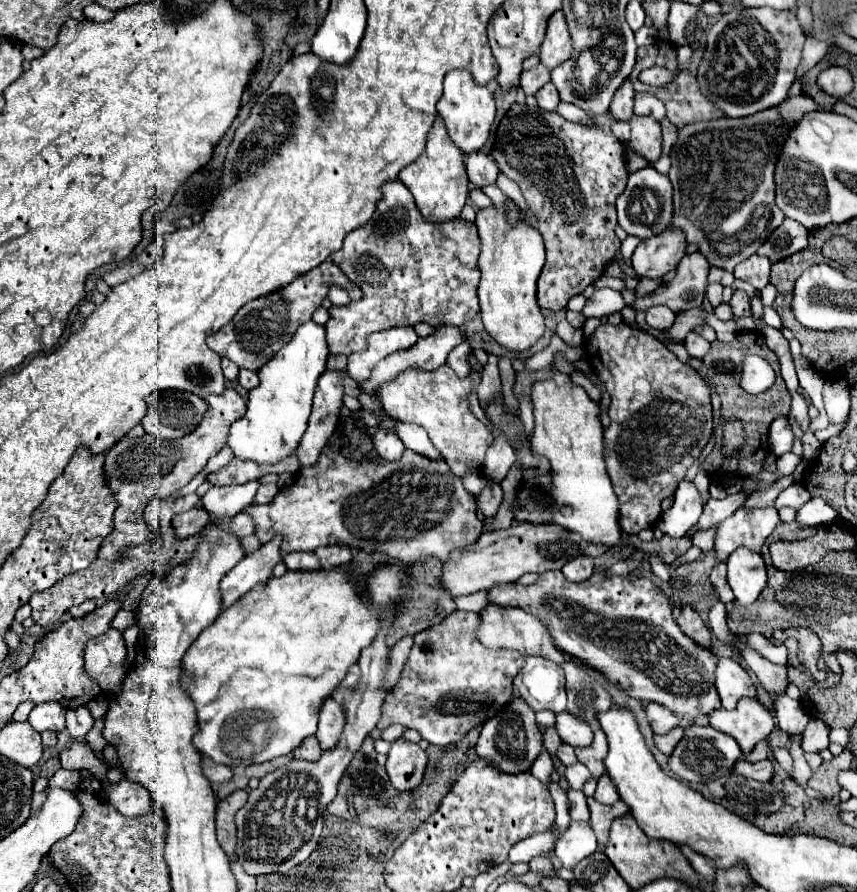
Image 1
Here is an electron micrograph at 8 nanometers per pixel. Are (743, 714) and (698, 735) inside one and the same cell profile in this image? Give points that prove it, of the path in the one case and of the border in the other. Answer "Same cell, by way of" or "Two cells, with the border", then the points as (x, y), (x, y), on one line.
Two cells, with the border (706, 723), (715, 728), (715, 730), (719, 730), (719, 732), (733, 736), (739, 743), (743, 755)

